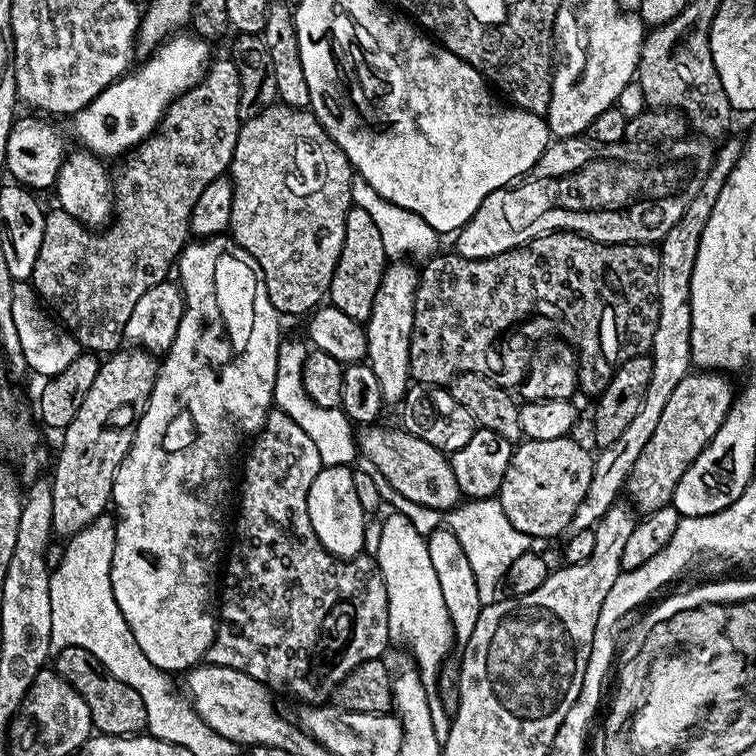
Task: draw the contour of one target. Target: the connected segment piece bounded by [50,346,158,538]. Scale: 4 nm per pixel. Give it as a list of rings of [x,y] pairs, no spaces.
[[[140,346],[127,350],[117,350],[101,363],[98,378],[94,378],[82,407],[74,414],[74,422],[63,429],[60,457],[50,475],[54,502],[52,531],[57,537],[71,538],[75,532],[90,526],[94,518],[105,515],[107,508],[104,507],[109,507],[114,478],[134,442],[136,424],[154,390],[157,357]]]

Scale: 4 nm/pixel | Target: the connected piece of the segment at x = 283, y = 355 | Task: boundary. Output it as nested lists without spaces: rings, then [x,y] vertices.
[[[283,339],[278,350],[278,366],[275,368],[273,405],[293,418],[298,426],[309,435],[318,449],[322,466],[351,465],[358,456],[358,444],[354,428],[348,416],[340,408],[320,407],[306,394],[302,386],[302,366],[308,357],[310,348],[303,339]]]

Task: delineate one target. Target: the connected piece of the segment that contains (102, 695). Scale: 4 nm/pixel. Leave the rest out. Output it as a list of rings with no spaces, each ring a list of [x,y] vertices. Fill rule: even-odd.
[[[70,646],[55,653],[54,671],[66,682],[70,682],[70,686],[74,686],[78,694],[82,694],[86,706],[90,706],[92,726],[97,733],[106,736],[135,736],[147,729],[146,705],[142,703],[142,694],[138,694],[134,686],[118,682],[118,678],[114,678],[114,674],[105,670],[102,662],[98,662],[98,658],[90,654],[90,650]]]

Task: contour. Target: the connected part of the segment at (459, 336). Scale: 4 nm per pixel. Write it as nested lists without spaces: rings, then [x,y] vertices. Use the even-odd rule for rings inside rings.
[[[550,232],[531,240],[523,248],[508,248],[497,251],[496,255],[481,260],[462,258],[455,254],[440,256],[436,254],[427,261],[425,268],[419,269],[420,285],[416,287],[416,301],[414,302],[414,330],[410,338],[410,374],[412,380],[420,386],[448,386],[455,376],[463,372],[473,372],[494,382],[499,388],[515,389],[526,375],[524,351],[528,348],[528,340],[532,340],[540,331],[548,332],[553,328],[560,336],[565,336],[574,347],[580,351],[578,359],[578,388],[581,393],[589,392],[592,398],[599,397],[606,390],[610,378],[616,370],[635,356],[643,356],[652,347],[654,332],[658,326],[658,262],[660,253],[651,244],[603,244],[582,236],[579,232]]]

